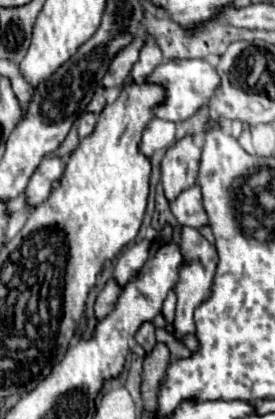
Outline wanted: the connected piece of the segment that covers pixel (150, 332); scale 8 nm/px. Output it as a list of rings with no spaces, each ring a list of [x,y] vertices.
[[[144,322],[144,324],[138,328],[138,332],[136,332],[136,342],[146,350],[146,354],[150,354],[152,348],[154,348],[154,344],[156,344],[154,330],[156,330],[156,326],[154,326],[152,322]]]

